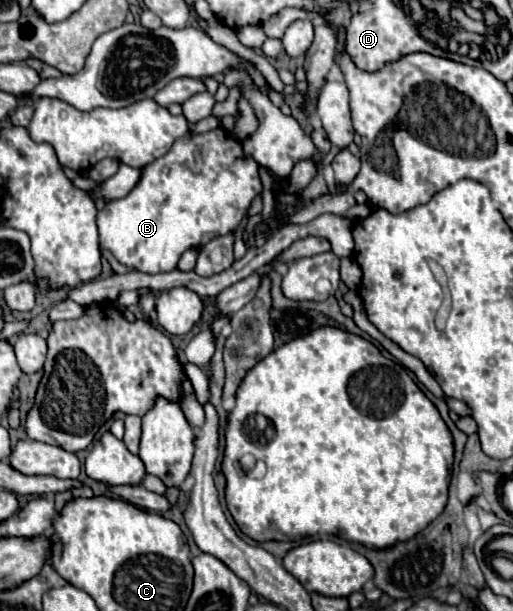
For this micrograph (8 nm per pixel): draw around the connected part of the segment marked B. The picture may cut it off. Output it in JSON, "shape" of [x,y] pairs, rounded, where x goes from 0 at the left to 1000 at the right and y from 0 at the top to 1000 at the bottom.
{"shape":[[[417,211],[398,221],[366,218],[351,224],[324,254],[277,275],[273,300],[246,322],[211,329],[207,339],[191,345],[195,404],[211,408],[230,430],[265,444],[292,450],[339,444],[363,408],[398,404],[417,388],[452,378],[503,316],[511,316],[503,270],[476,257],[468,234],[444,214]]]}

